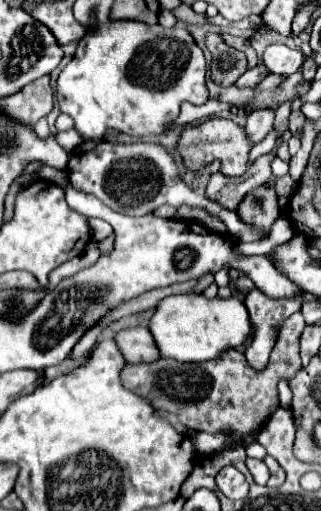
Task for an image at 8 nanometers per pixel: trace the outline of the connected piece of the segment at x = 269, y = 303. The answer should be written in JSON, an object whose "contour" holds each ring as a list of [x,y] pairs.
{"contour":[[[253,288],[245,296],[245,306],[251,312],[251,324],[255,326],[253,340],[245,348],[247,362],[253,370],[265,370],[269,362],[269,354],[275,346],[275,334],[285,316],[301,310],[303,290],[291,298],[269,298],[259,288]]]}

